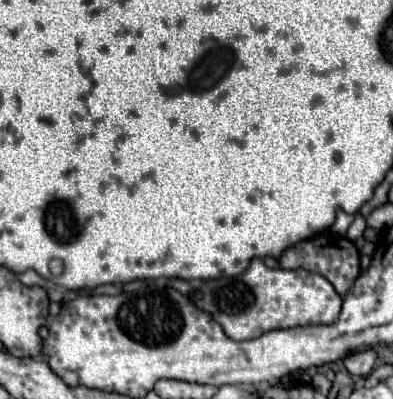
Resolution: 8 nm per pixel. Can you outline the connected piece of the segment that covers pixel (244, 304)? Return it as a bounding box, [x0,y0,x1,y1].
[195,260,341,340]

